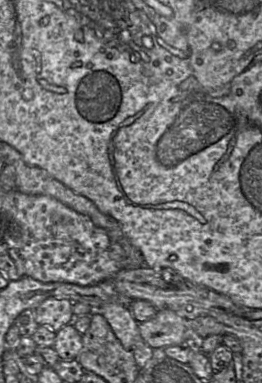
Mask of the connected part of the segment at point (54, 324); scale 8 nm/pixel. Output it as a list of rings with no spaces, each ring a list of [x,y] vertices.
[[[49,297],[34,310],[35,320],[38,325],[57,332],[63,326],[73,323],[75,316],[72,313],[72,304],[68,299]]]

